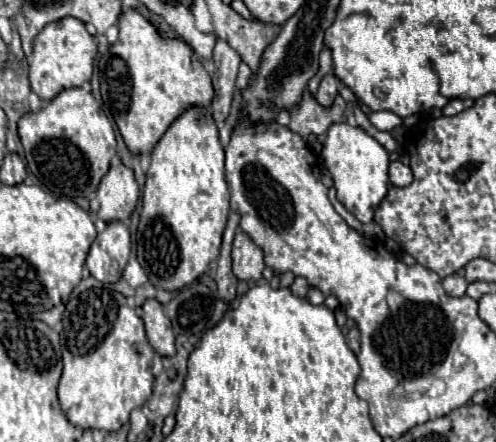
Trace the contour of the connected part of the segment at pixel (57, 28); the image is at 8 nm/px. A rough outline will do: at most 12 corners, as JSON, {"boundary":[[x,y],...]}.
{"boundary":[[67,16],[39,32],[31,90],[51,100],[91,80],[97,40]]}

